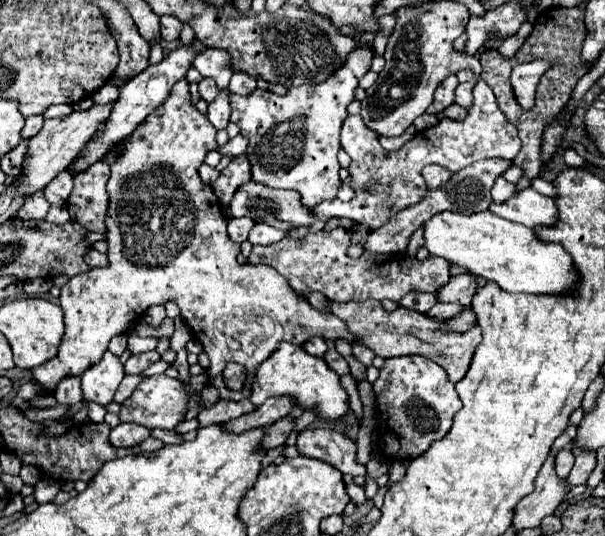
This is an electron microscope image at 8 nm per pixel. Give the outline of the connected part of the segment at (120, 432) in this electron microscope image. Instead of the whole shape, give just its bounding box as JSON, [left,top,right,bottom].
[111,423,149,447]

